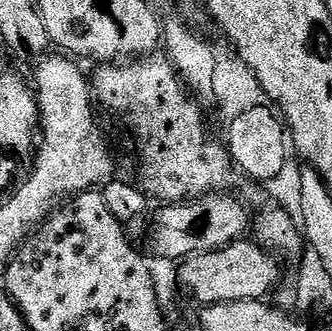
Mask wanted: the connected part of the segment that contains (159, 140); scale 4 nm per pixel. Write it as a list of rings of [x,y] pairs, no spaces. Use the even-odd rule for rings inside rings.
[[[158,57],[99,66],[99,71],[92,75],[92,90],[97,106],[101,110],[103,107],[106,111],[115,111],[122,118],[123,125],[134,134],[134,143],[138,146],[137,182],[151,200],[159,199],[162,205],[177,205],[221,192],[232,172],[227,144],[217,143],[212,136],[206,135],[206,119],[202,116],[203,108],[198,100],[183,86],[169,62],[161,63],[154,58]]]

